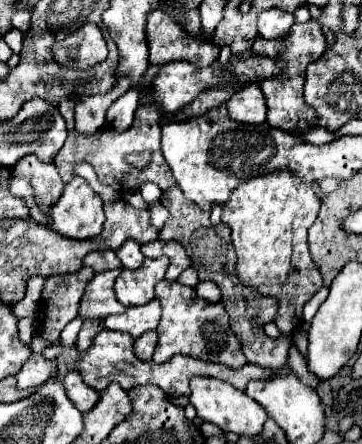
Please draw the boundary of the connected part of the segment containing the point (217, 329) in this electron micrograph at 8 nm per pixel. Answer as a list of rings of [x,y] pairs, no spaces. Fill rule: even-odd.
[[[162,279],[156,285],[156,299],[162,305],[162,319],[160,319],[160,325],[156,329],[158,331],[158,345],[156,345],[156,351],[154,351],[154,361],[168,361],[176,353],[190,355],[190,357],[196,357],[196,359],[206,359],[202,355],[206,351],[206,339],[208,339],[208,361],[222,363],[222,365],[226,365],[230,369],[244,367],[246,357],[244,357],[242,349],[238,349],[238,337],[230,329],[230,317],[228,317],[222,303],[208,303],[208,301],[196,297],[194,289],[188,289],[188,287],[180,285],[178,281],[166,281],[166,279]]]

